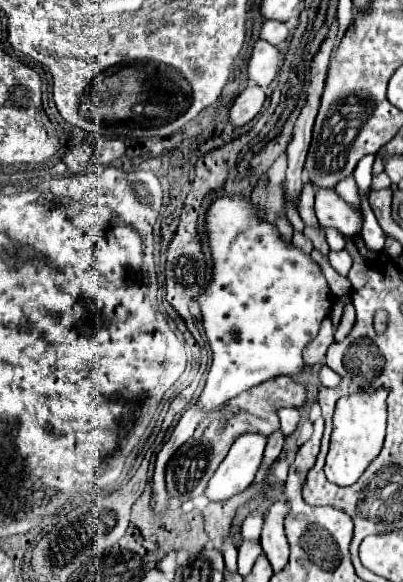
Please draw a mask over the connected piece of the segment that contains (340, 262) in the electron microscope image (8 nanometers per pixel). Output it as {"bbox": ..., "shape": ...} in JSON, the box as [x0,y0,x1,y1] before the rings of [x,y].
{"bbox":[330,251,352,275],"shape":[[[330,251],[330,265],[340,273],[340,275],[348,275],[350,267],[352,267],[352,259],[348,251]]]}

